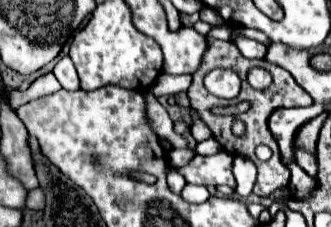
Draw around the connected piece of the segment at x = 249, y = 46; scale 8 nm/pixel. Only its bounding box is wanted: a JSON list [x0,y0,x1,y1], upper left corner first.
[234,38,266,58]

